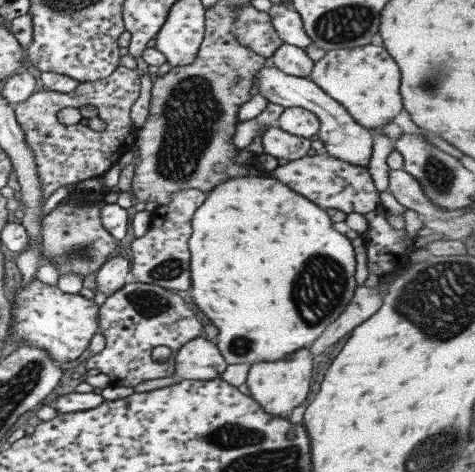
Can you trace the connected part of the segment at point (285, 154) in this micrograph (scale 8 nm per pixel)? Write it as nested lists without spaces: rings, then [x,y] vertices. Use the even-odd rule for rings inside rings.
[[[270,125],[262,134],[264,153],[277,159],[298,160],[308,154],[310,143],[308,137],[290,134],[274,125]]]

